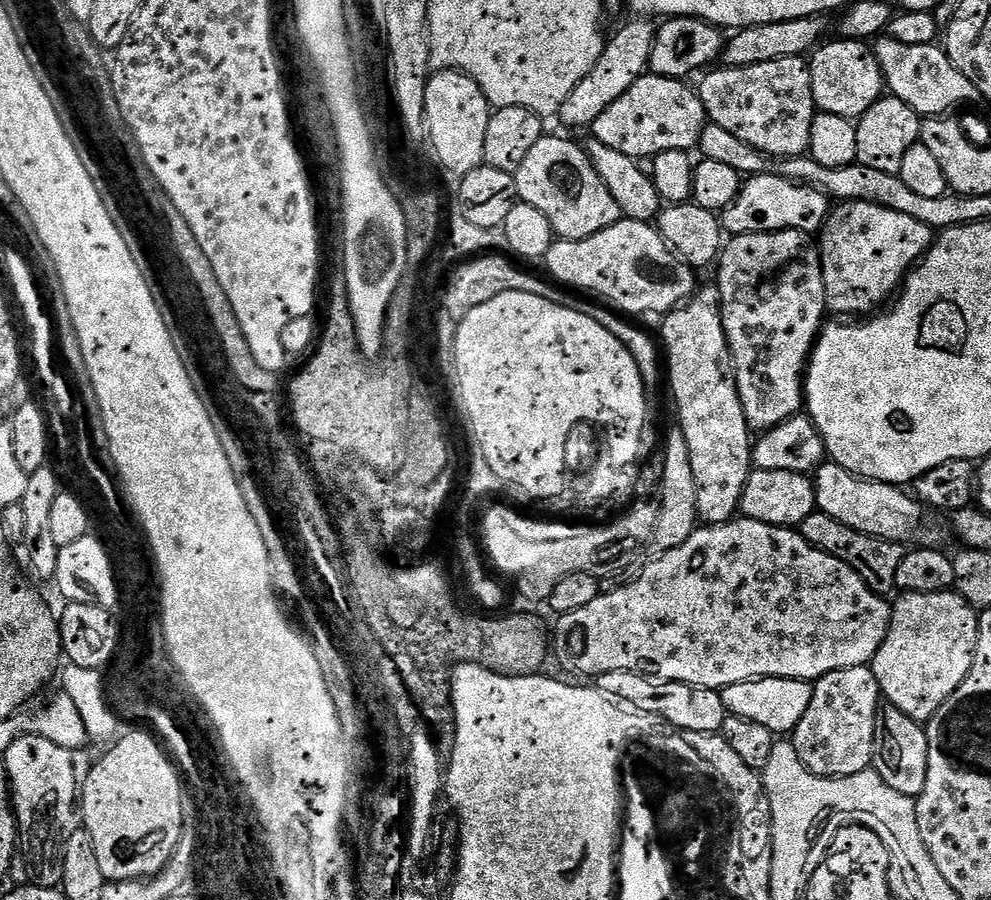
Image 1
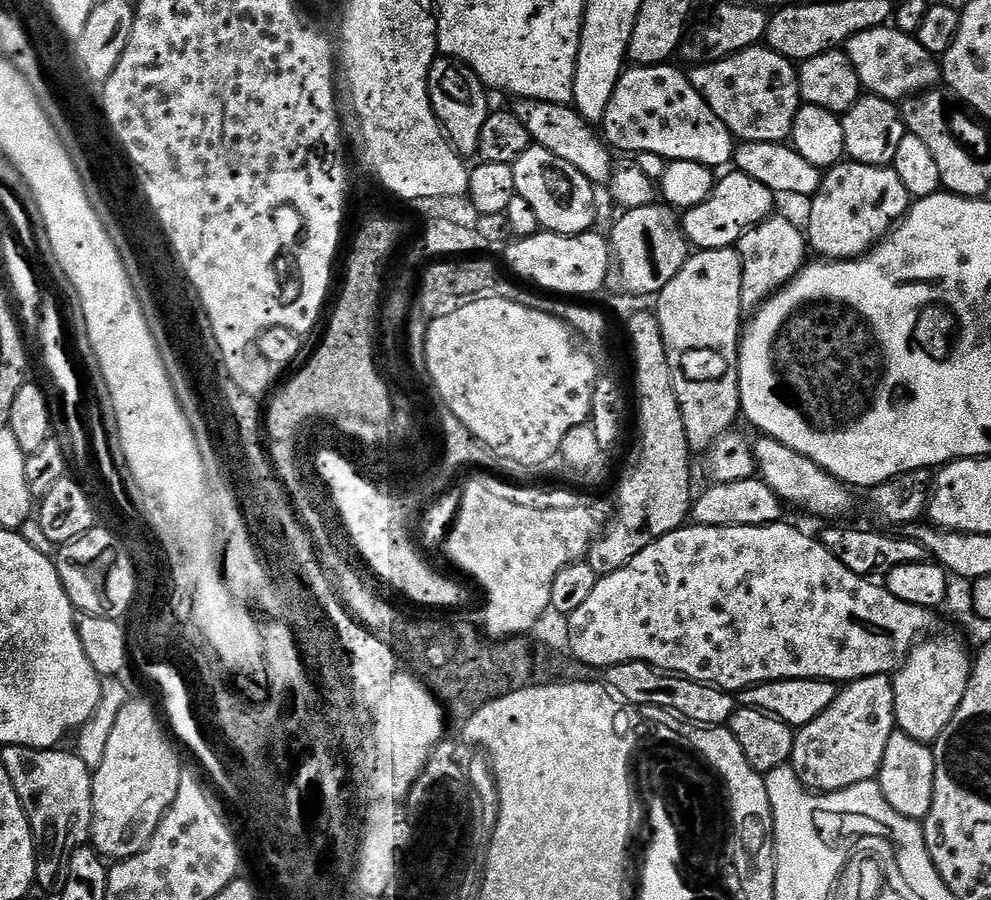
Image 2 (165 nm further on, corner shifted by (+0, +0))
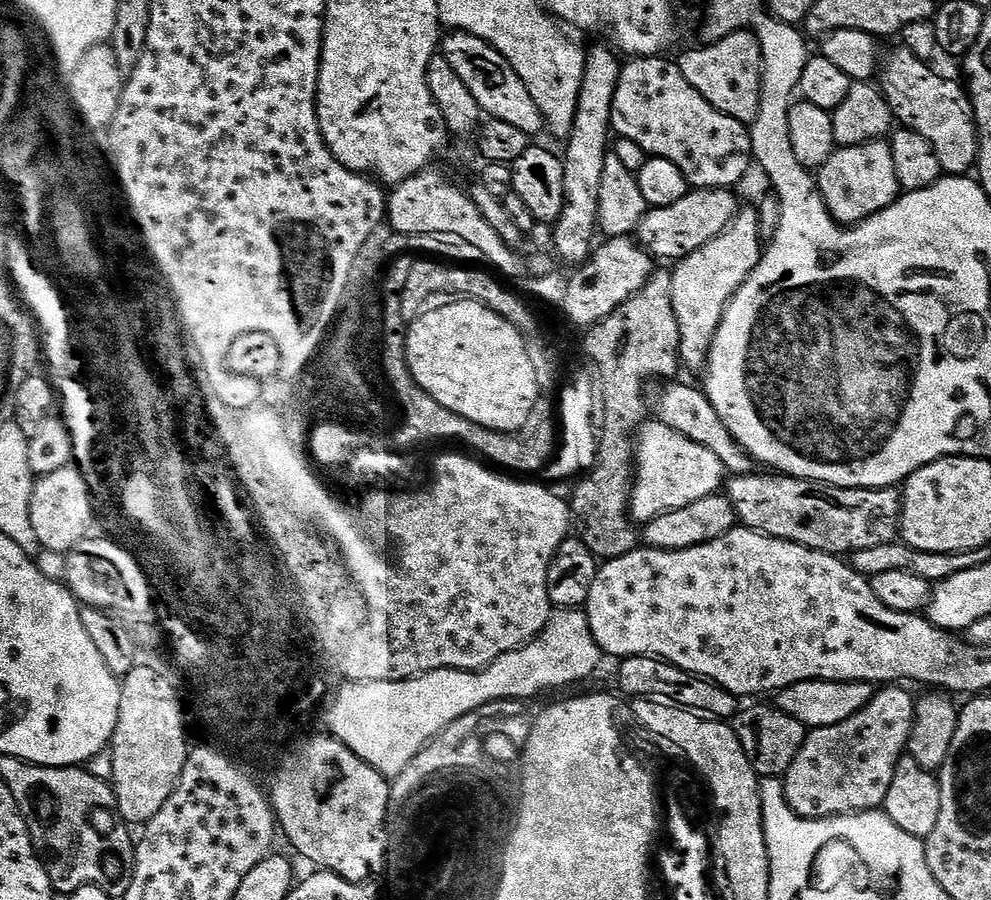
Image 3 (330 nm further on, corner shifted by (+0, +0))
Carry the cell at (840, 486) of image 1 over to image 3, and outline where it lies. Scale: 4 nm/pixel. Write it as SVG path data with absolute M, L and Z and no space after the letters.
M676 382L665 383L668 385L661 390L660 397L654 400L655 419L678 430L678 434L690 438L690 442L698 442L698 446L706 446L706 450L710 450L718 457L718 462L722 462L725 473L729 477L753 475L754 461L752 457L734 438L734 434L730 434L730 430L726 430L722 418L718 418L718 410L714 410L708 395L699 387L691 388L688 384L672 383Z

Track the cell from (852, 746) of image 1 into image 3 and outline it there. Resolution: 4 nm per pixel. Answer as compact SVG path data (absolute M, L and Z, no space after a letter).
M884 686L873 695L865 708L858 710L846 722L834 726L814 728L807 733L804 744L788 772L784 773L784 797L798 814L807 820L825 820L831 816L850 816L853 812L874 812L883 809L886 790L894 782L894 770L905 755L912 733L912 719L916 717L916 700L904 686Z

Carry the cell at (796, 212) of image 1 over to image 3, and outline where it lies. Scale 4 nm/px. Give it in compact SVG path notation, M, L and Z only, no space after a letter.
M692 188L674 206L649 208L640 220L638 227L638 243L645 248L657 261L685 260L694 250L706 246L722 230L726 230L734 222L742 207L741 201L736 201L737 193L731 188Z

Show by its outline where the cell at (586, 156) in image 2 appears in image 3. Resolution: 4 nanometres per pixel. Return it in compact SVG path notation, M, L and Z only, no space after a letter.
M449 31L442 40L442 55L462 83L474 94L474 102L478 102L481 113L485 117L502 122L510 122L510 126L525 132L529 138L536 138L541 131L545 131L544 116L538 110L534 98L530 98L530 90L526 90L526 82L518 78L516 71L482 38L469 32Z

